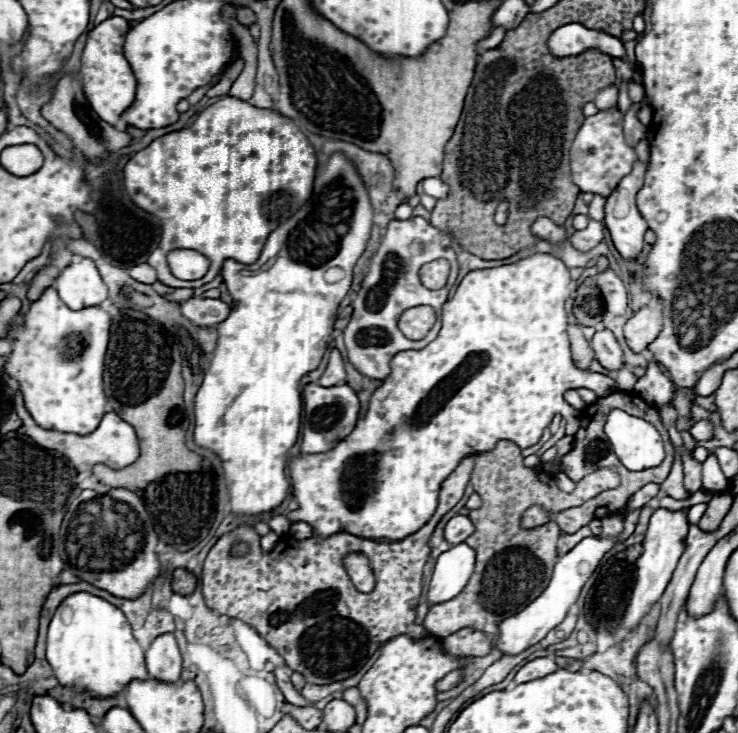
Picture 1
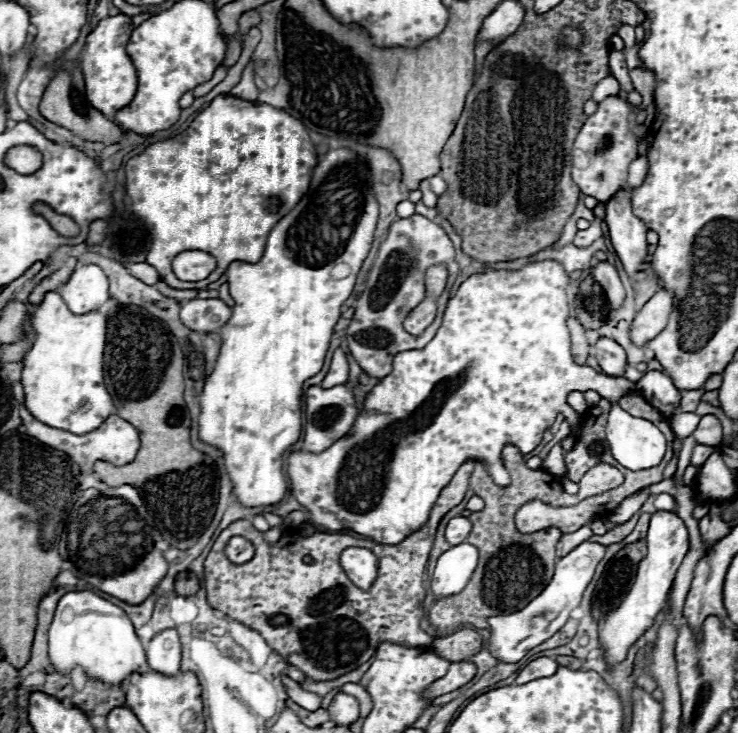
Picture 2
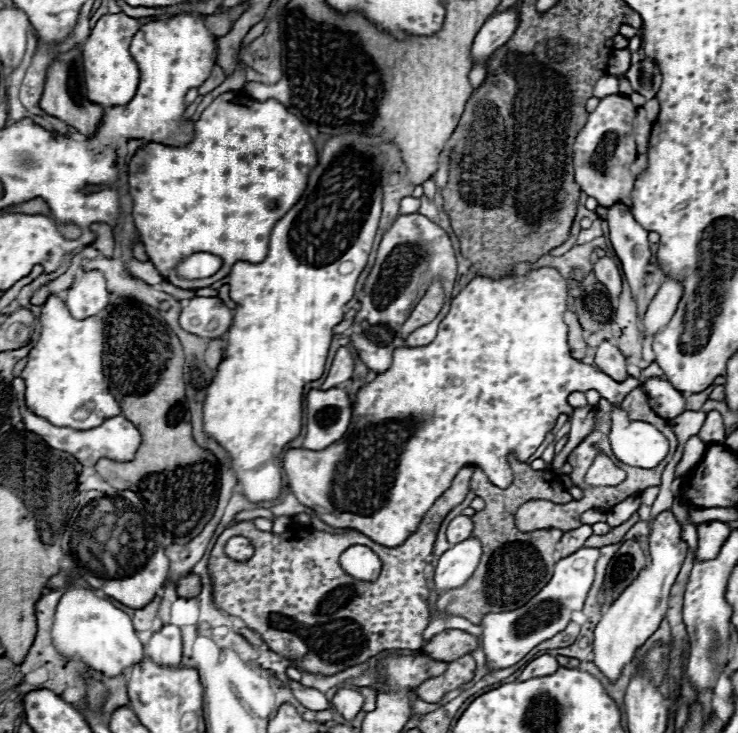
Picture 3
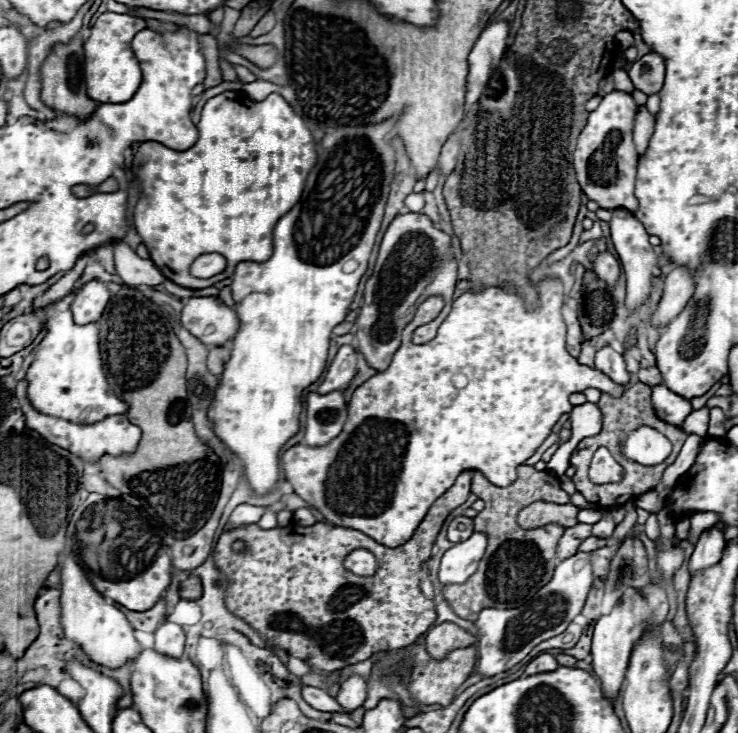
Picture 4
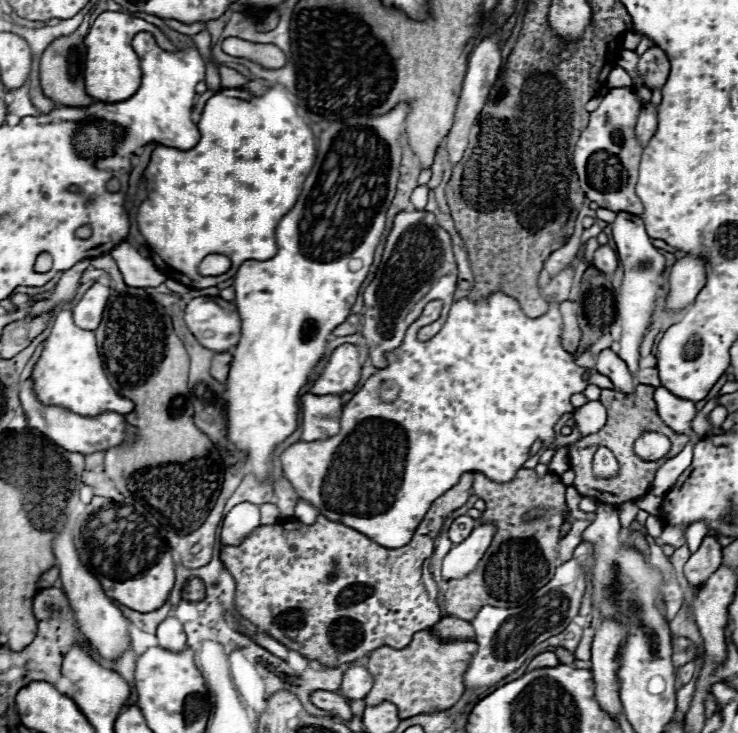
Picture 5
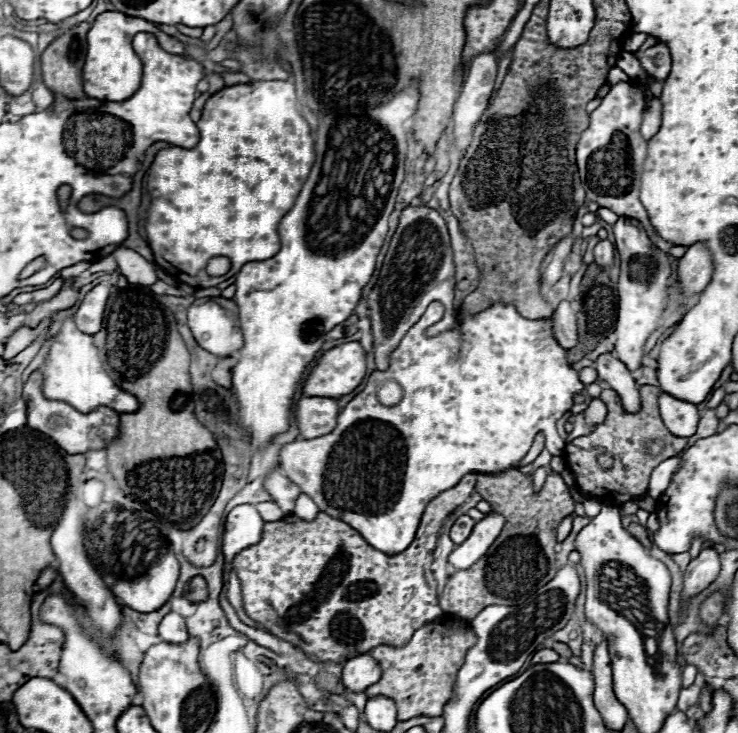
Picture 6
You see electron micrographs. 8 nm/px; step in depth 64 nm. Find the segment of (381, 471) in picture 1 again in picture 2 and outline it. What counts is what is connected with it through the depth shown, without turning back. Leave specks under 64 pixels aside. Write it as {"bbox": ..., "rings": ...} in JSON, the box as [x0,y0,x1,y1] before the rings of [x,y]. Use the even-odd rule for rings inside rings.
{"bbox":[286,260,636,544],"rings":[[[540,260],[540,262],[530,262],[524,264],[520,270],[488,270],[482,274],[472,274],[468,276],[458,292],[448,300],[446,312],[444,312],[444,320],[440,330],[436,332],[434,340],[428,342],[422,350],[406,350],[406,352],[398,352],[394,356],[392,362],[392,372],[388,376],[384,376],[380,380],[380,384],[376,384],[364,400],[364,410],[360,412],[362,416],[356,418],[356,424],[352,428],[350,434],[346,434],[344,438],[340,438],[338,442],[334,442],[328,450],[320,452],[320,454],[310,454],[310,452],[292,452],[288,456],[288,464],[286,464],[286,472],[292,484],[292,492],[296,496],[296,500],[304,506],[302,514],[292,514],[292,524],[298,526],[302,522],[314,524],[314,526],[322,526],[326,532],[338,532],[338,530],[354,530],[356,534],[368,537],[379,544],[400,544],[404,538],[408,538],[412,532],[420,530],[426,522],[428,516],[440,496],[440,490],[452,480],[454,472],[462,466],[462,462],[466,460],[484,460],[492,466],[496,466],[500,462],[500,452],[504,444],[514,444],[522,454],[528,454],[530,450],[534,450],[546,428],[552,426],[552,422],[556,420],[556,414],[563,414],[566,421],[574,428],[579,421],[579,413],[574,412],[568,402],[566,396],[568,392],[574,390],[594,390],[594,384],[610,384],[610,394],[608,400],[616,402],[618,398],[622,398],[626,392],[634,390],[636,384],[624,380],[624,378],[614,378],[614,376],[606,376],[600,374],[596,370],[592,370],[590,366],[578,366],[572,360],[570,354],[570,334],[566,328],[566,318],[568,318],[568,302],[566,302],[566,288],[568,286],[568,274],[562,268],[562,264],[558,264],[556,260]],[[392,434],[392,444],[396,446],[382,446],[384,444],[384,436]]]}

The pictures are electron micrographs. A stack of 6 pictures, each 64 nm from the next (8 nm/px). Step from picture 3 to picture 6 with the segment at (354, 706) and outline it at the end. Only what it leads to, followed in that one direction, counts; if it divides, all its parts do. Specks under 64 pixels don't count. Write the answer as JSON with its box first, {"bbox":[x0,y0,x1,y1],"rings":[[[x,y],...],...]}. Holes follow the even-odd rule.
{"bbox":[342,654,380,692],"rings":[[[360,654],[344,664],[342,684],[350,692],[364,692],[380,680],[380,668],[370,654]]]}

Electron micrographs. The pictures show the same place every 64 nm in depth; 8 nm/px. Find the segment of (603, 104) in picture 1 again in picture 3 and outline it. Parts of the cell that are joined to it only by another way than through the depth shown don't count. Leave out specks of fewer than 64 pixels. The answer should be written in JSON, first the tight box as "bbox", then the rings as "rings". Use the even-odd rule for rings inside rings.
{"bbox":[594,76,618,98],"rings":[[[602,76],[594,86],[594,98],[604,98],[610,94],[618,94],[618,78]]]}

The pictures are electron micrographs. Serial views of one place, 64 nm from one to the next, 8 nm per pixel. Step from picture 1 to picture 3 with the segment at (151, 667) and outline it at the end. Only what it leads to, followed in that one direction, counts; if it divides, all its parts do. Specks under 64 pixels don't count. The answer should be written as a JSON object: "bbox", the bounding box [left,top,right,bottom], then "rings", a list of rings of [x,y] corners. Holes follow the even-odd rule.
{"bbox":[146,624,182,668],"rings":[[[174,624],[162,626],[148,642],[146,656],[152,658],[156,664],[164,664],[168,668],[180,666],[182,658],[182,636],[180,628]]]}

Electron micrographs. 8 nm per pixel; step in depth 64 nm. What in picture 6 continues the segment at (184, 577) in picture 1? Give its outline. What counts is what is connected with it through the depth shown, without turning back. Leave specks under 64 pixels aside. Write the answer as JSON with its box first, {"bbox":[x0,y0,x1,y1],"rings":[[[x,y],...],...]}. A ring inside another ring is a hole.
{"bbox":[184,576,208,602],"rings":[[[196,576],[188,582],[188,588],[184,590],[184,596],[190,600],[190,602],[204,602],[208,598],[208,590],[206,590],[206,582]]]}

